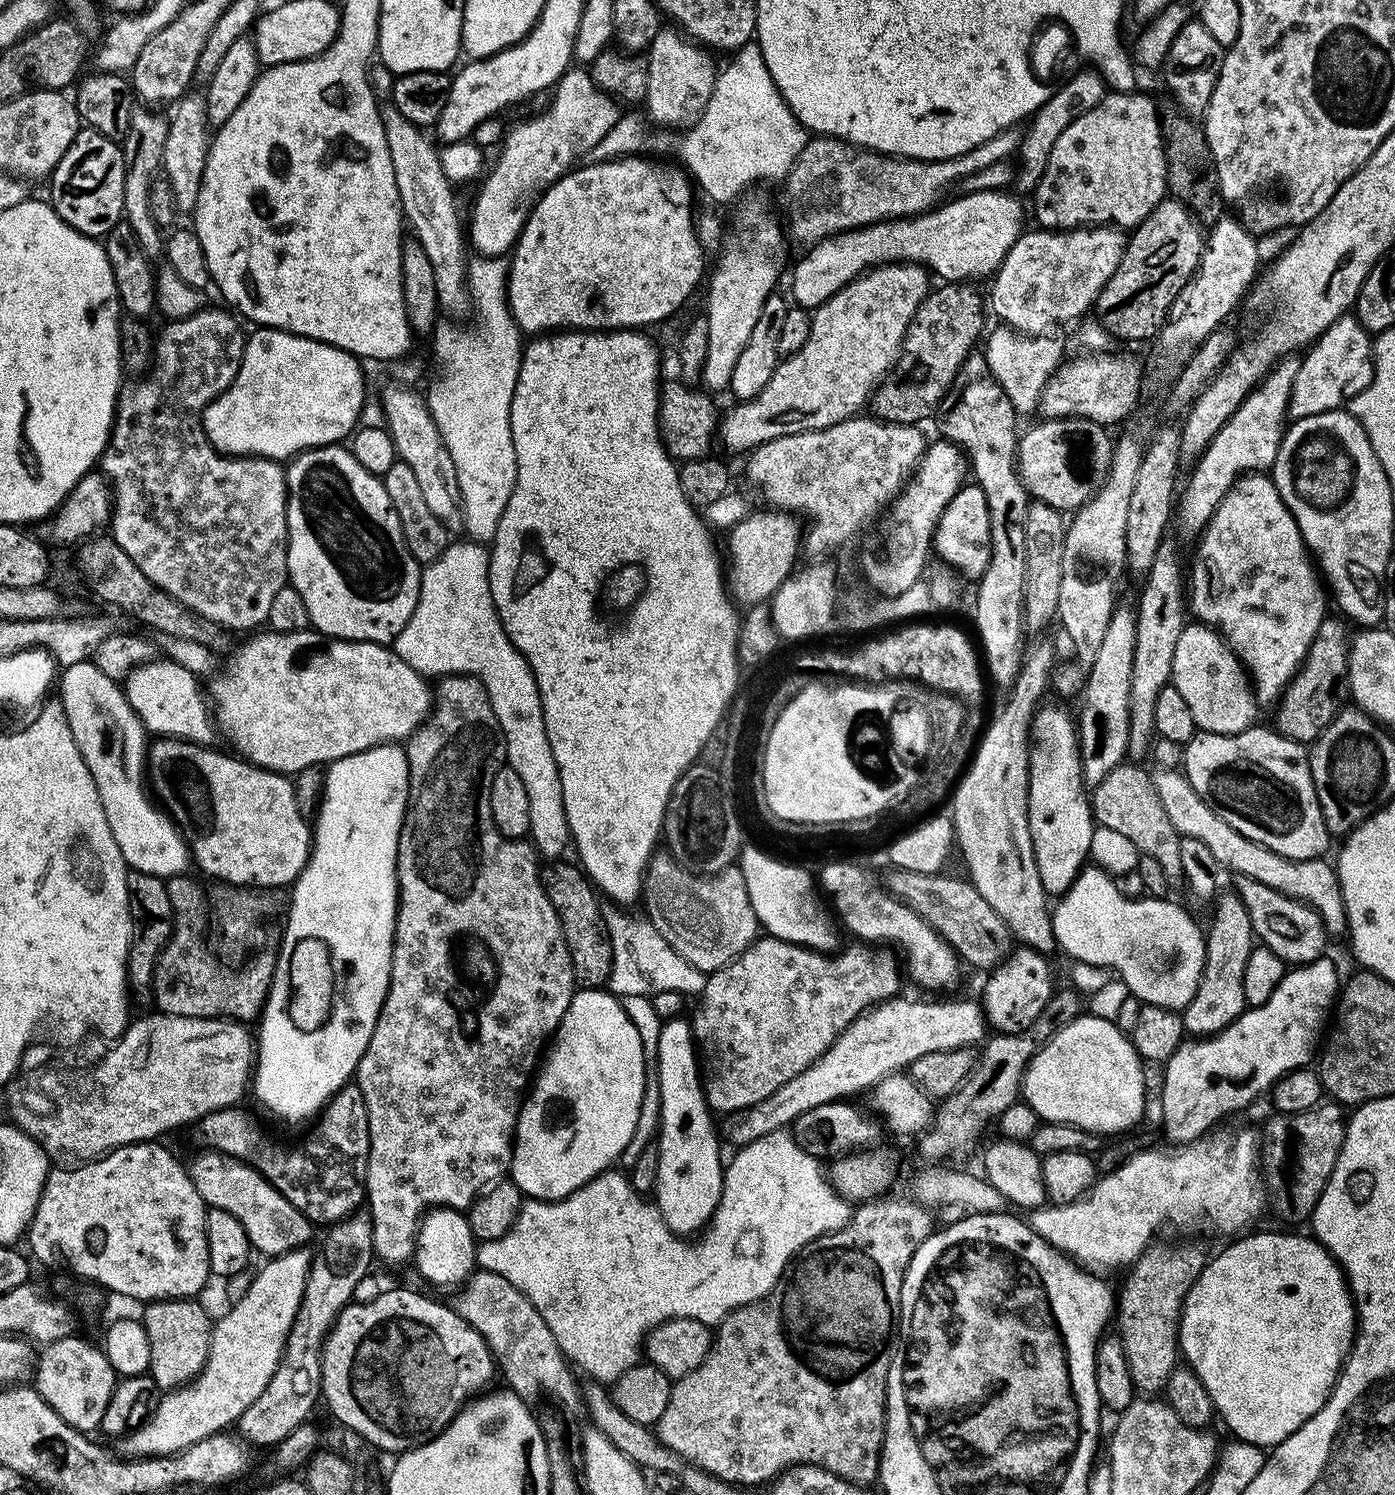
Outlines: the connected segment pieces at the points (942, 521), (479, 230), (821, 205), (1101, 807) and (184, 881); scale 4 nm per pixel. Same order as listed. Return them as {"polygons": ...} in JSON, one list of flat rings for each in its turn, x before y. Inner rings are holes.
{"polygons":[[[974,482,963,485,956,492,946,510,940,515,939,522,934,531,933,551,952,567,963,578,971,582,979,581,989,564,990,526,989,507,986,505,986,496,980,486],[963,575,963,576,962,576]],[[573,66,565,71,552,95,554,96,547,112,507,129,498,150,500,154,488,176,486,174,483,177,485,180,474,202,470,222,468,221,468,240,471,245,474,244,476,248,474,250,479,255,499,257,505,255,519,239,533,205,545,189,583,159,583,156,612,130,622,115,619,103,608,93,601,91,592,80,591,73,582,66]],[[1013,126,1002,130,994,138,966,150,966,154,941,160,909,160,898,156,885,156,883,152,869,152,845,140,836,140,833,136,813,135,808,144,802,147,797,160,787,176,782,180,784,185,784,216,786,232,803,246,811,246,840,232,852,231,866,227,868,224,882,220,899,220,905,217,922,215,936,208,949,195,952,187,959,185,968,176,994,166,994,162,1008,160,1019,149,1022,132]],[[1139,763,1119,764,1117,768,1110,770,1110,774,1106,774,1106,778,1102,778,1102,782,1094,785,1090,792,1093,821,1101,828,1118,830,1118,834,1122,834,1122,838,1130,838,1133,849,1140,856,1155,858,1162,865,1162,870,1166,870,1169,881,1179,881,1181,879,1182,858,1179,857,1178,850,1182,837,1174,830,1174,826,1170,826,1170,818,1166,818,1166,810,1162,810,1162,802,1158,802,1158,794,1152,785,1149,769,1139,768,1136,764]],[[181,874,179,876,173,876,167,881,168,885,168,897,170,898,170,906,172,907,172,936,168,940,167,946,162,949,161,952,155,957,154,963,156,969,154,970,154,978,152,979,152,987,150,989,150,996,153,996,156,999,155,1007,161,1012,170,1014,171,1016,185,1016,186,1018,206,1018,207,1020,213,1018,231,1018,237,1022,249,1022,248,1020,255,1021,259,1017,260,1012,264,1009,264,1003,268,997,268,991,272,985,272,975,276,969,276,952,270,950,270,952,260,952,256,957,253,958,249,964,244,964,241,968,236,968,231,972,228,968,223,968,222,965,216,961,216,956,214,953,208,949,208,944,204,941,204,927,207,926,208,920,210,924,210,904,206,899,206,892,199,888,194,881,191,880,191,875]]]}

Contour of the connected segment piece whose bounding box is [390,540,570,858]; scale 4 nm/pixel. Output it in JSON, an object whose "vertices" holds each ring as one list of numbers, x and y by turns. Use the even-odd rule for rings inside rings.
{"vertices":[[460,540,449,543,448,548,433,564,427,565,420,573,420,593,418,594,418,606,414,606,414,614,410,614,410,622,406,622,406,626,402,626,402,630,396,635,396,639,392,641,390,647,393,652,398,654,398,658,402,658,402,662,406,662,406,666,410,666,410,670,420,673,425,678,439,678,442,676,475,676,482,682,482,686,486,686,488,697,490,698,490,706,494,706,494,714,498,718,498,726,502,726,502,734,504,735,504,745,506,746,506,764,512,768,522,778,522,782,526,789,530,801,530,830,528,836,534,845,537,853,541,857,552,856,548,858,560,858,564,852,564,847,569,847,570,837,568,834,568,823,566,822,566,810,562,806,562,778,558,778,558,762,554,762,554,750,550,750,550,738,546,738,546,722,542,714,542,698,538,690,538,682,534,678,534,674,530,670,530,666,526,662,524,655,514,646,514,642,510,642,510,638,506,634,506,630,502,626,502,622,498,618,498,610,494,606,494,598,492,597,492,577,488,571,489,549,484,548,480,544,475,544,472,540]]}

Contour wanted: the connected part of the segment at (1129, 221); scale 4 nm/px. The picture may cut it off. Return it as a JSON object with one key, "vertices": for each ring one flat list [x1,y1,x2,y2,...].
{"vertices":[[1112,90,1104,95,1102,102,1098,102,1098,106,1094,106,1094,110,1086,110,1086,114,1074,118,1074,122,1070,122,1070,126,1066,126,1066,130,1062,130,1062,135,1058,137,1058,142,1054,142,1054,150,1050,150,1050,162,1046,162,1046,170,1031,193,1032,210,1030,206,1030,212,1031,215,1032,212,1036,215,1036,220,1040,223,1037,225,1044,230,1067,232,1070,228,1079,228,1081,226,1115,226,1121,230,1131,230,1146,219,1166,199,1167,192,1168,159,1164,153,1164,135,1160,129,1158,104,1155,104,1146,93,1139,92,1139,90,1130,92]]}

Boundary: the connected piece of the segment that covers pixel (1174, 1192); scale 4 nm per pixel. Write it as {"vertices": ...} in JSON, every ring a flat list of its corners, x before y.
{"vertices":[[1248,1128,1242,1129,1241,1132,1234,1133,1232,1137,1228,1137,1220,1133,1220,1130,1216,1130,1211,1134,1201,1136,1199,1140,1191,1140,1188,1144,1173,1147,1171,1149,1173,1152,1167,1152,1164,1148,1148,1148,1145,1152,1136,1152,1129,1160,1122,1161,1113,1172,1108,1172,1105,1176,1103,1173,1103,1175,1093,1183,1092,1187,1074,1202,1070,1202,1069,1204,1049,1203,1047,1206,1033,1211,1030,1216,1032,1229,1034,1229,1047,1244,1063,1252,1068,1259,1075,1260,1081,1268,1086,1268,1089,1272,1095,1272,1097,1274,1108,1274,1104,1272,1112,1272,1115,1268,1124,1270,1135,1264,1143,1254,1145,1248,1153,1243,1154,1237,1152,1237,1152,1235,1154,1235,1163,1224,1173,1224,1176,1228,1192,1230,1194,1232,1191,1233,1194,1234,1196,1234,1198,1230,1202,1232,1217,1232,1220,1236,1229,1235,1228,1237,1231,1237,1233,1234,1243,1233,1245,1230,1253,1227,1251,1224,1263,1214,1264,1208,1266,1212,1266,1189,1264,1187,1264,1178,1260,1170,1261,1143,1261,1137,1257,1135,1257,1133,1255,1136]]}

